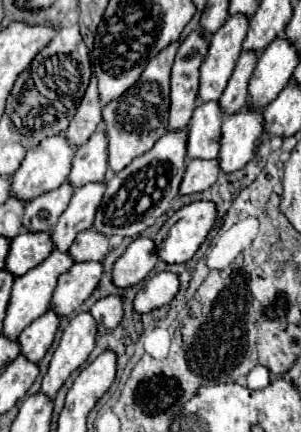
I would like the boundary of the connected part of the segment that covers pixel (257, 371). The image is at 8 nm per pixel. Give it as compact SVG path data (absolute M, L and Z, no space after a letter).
M255 365L247 375L247 387L249 389L263 389L269 385L269 369L263 365Z

